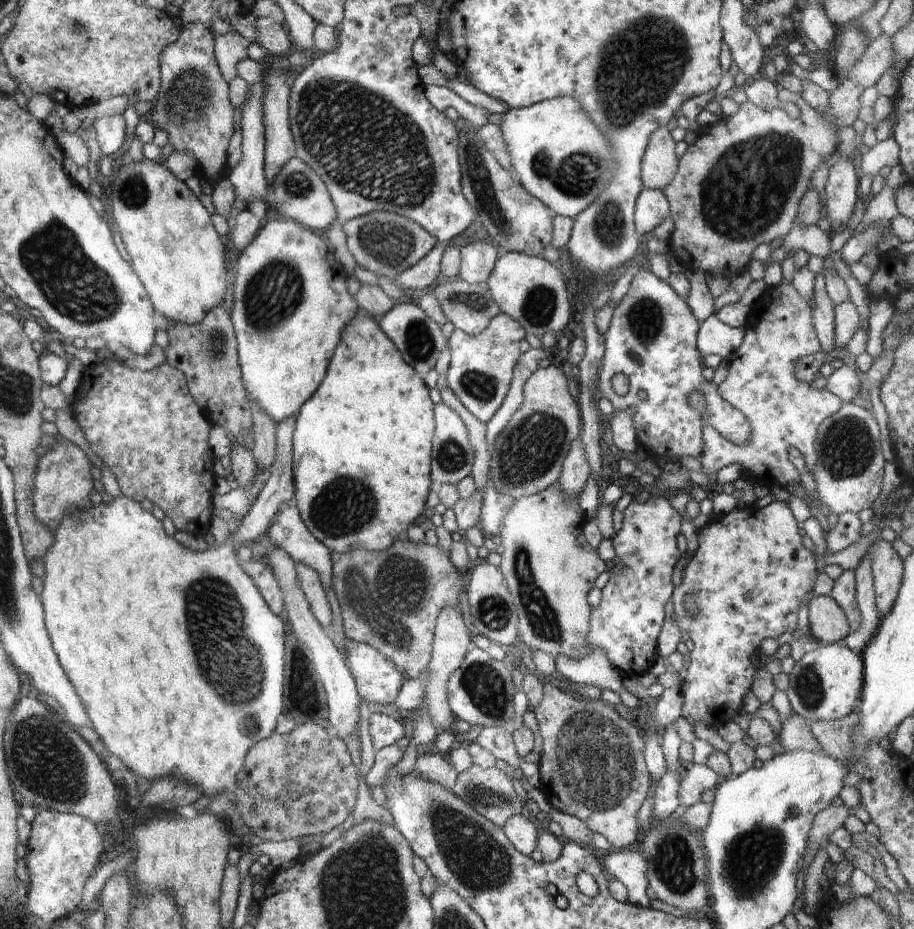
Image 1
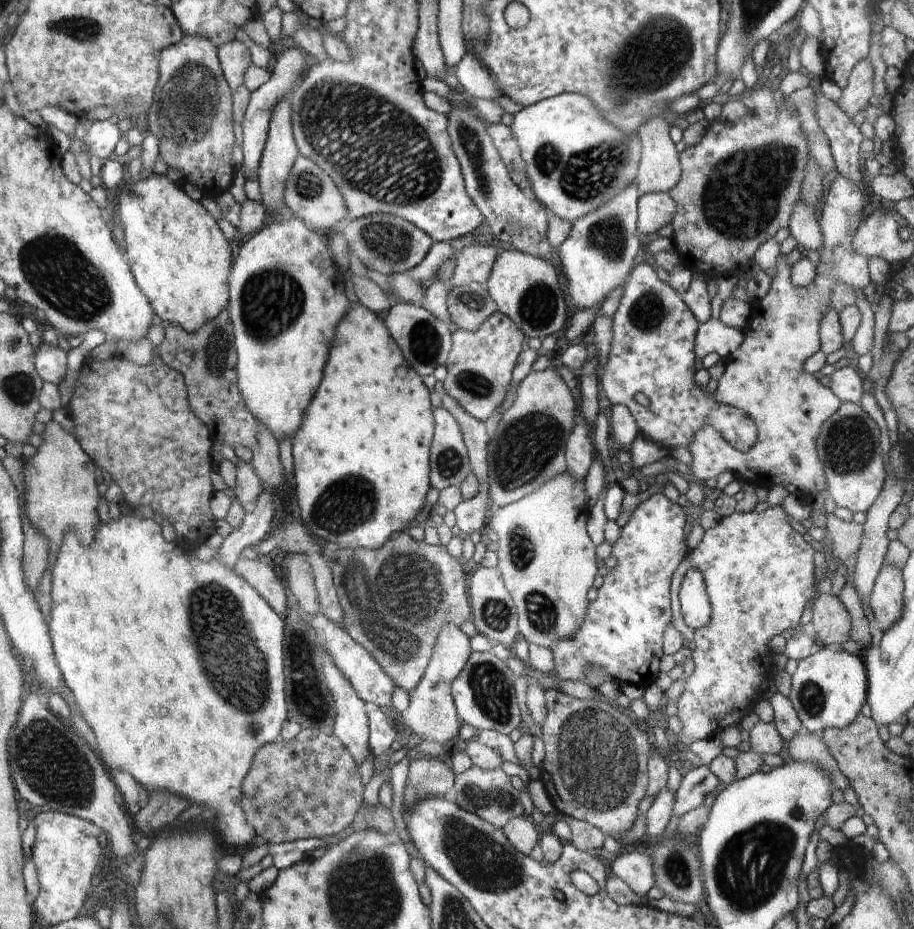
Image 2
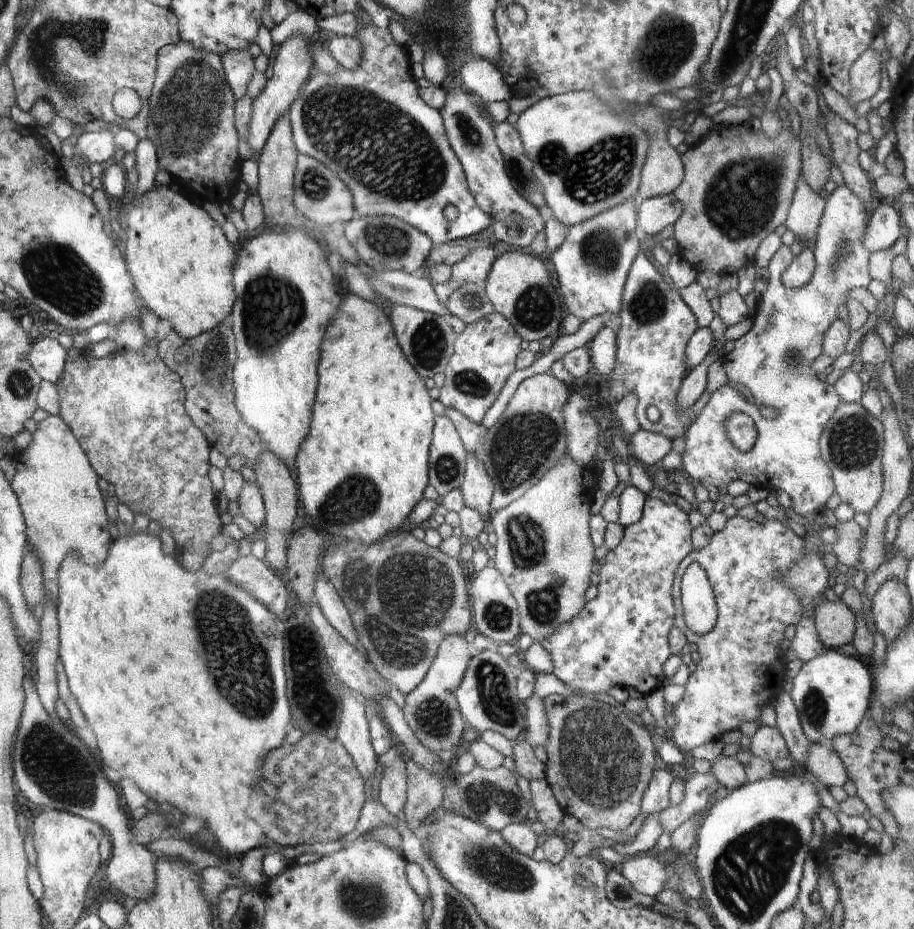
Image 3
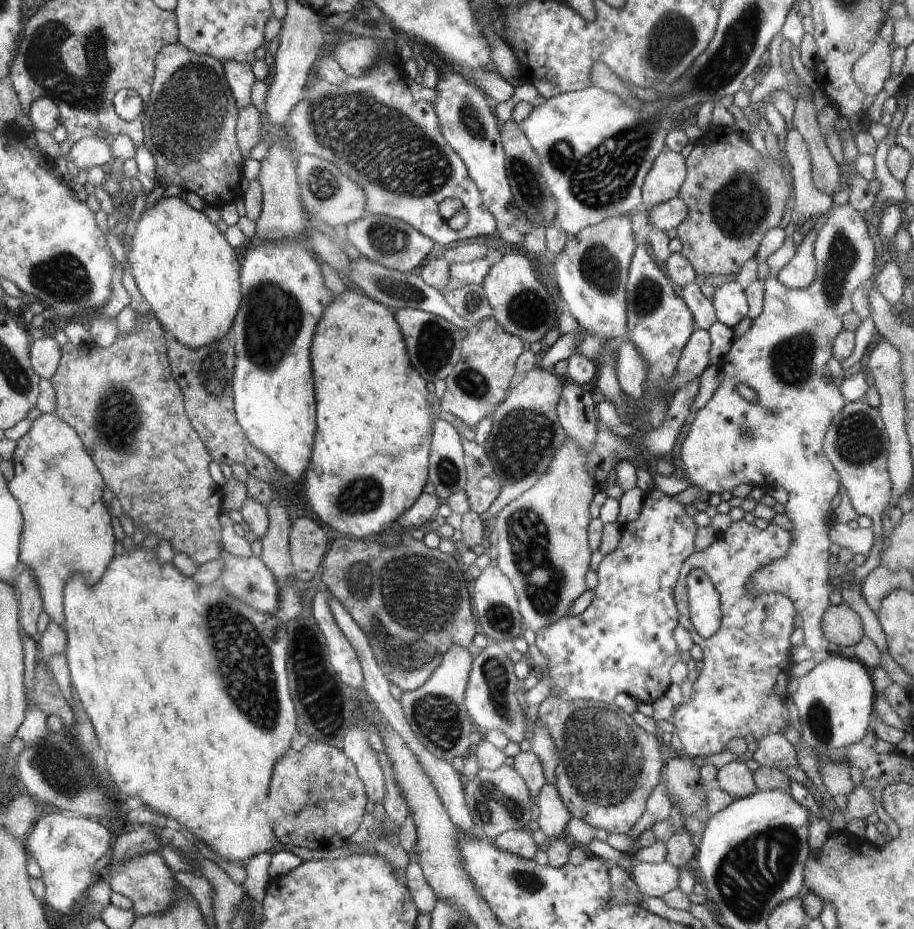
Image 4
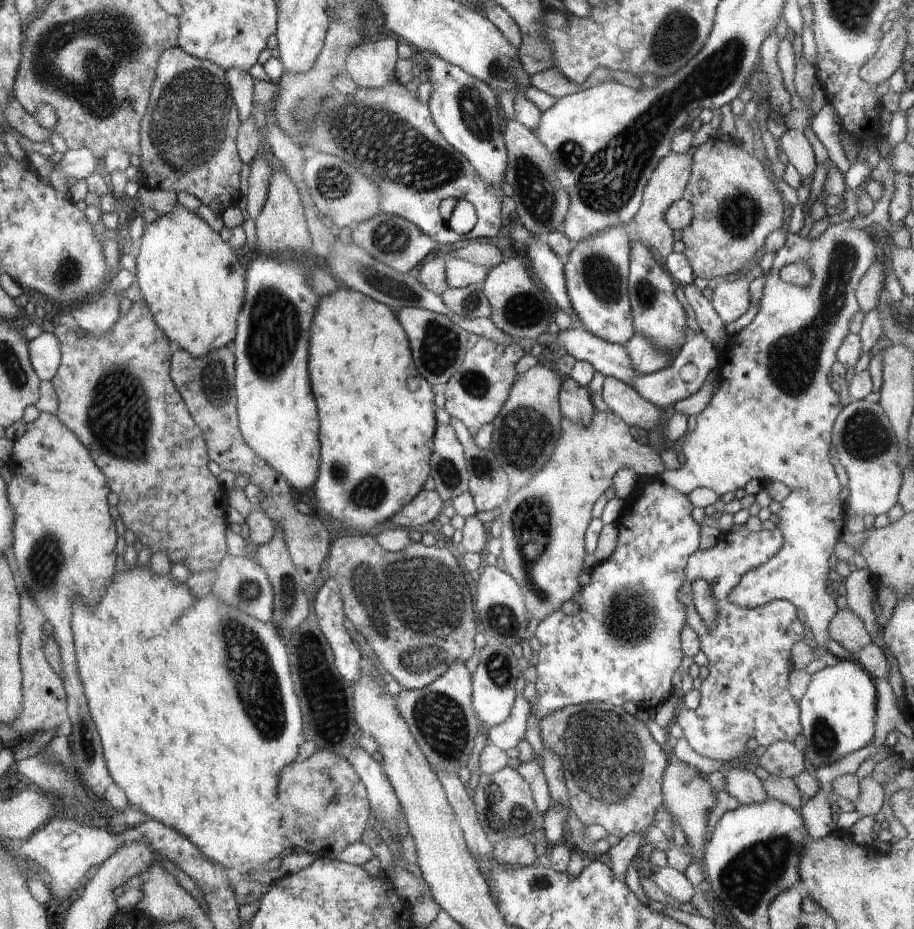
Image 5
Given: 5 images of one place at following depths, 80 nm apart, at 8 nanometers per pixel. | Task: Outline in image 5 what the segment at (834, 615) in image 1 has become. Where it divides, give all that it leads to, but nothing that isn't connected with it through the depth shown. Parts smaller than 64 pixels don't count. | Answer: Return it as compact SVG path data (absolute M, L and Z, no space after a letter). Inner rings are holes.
M839 610L828 624L828 634L830 639L855 655L872 642L862 619L853 611Z

